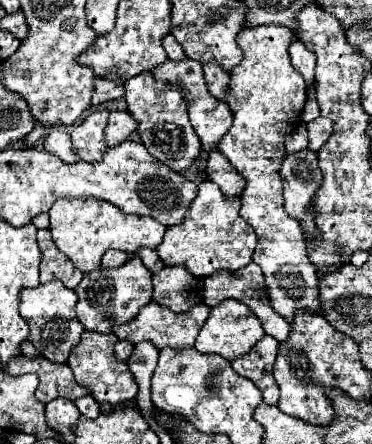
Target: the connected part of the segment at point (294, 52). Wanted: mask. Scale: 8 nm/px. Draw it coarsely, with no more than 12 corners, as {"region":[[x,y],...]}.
{"region":[[295,40],[289,46],[293,68],[311,86],[315,54]]}

